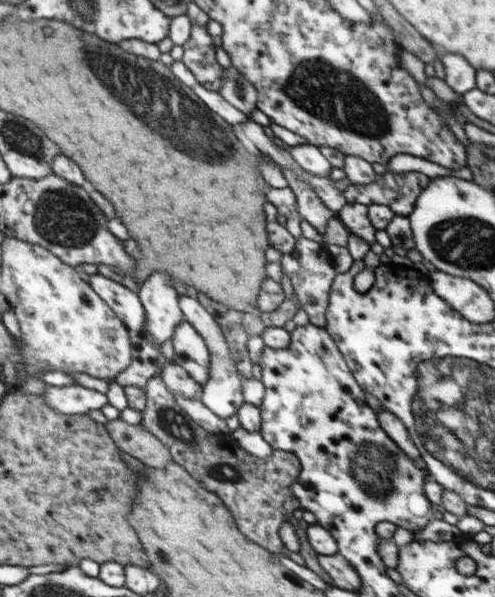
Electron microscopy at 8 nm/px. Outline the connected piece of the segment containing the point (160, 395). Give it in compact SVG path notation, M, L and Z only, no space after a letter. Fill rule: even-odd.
M158 375L149 379L144 393L146 408L142 412L142 426L161 440L175 462L201 481L203 489L221 497L233 517L237 517L245 537L269 551L281 551L285 546L279 528L288 522L293 511L300 509L298 497L290 492L302 468L298 457L291 452L274 450L268 459L261 459L244 449L235 449L231 434L212 434L191 420Z

